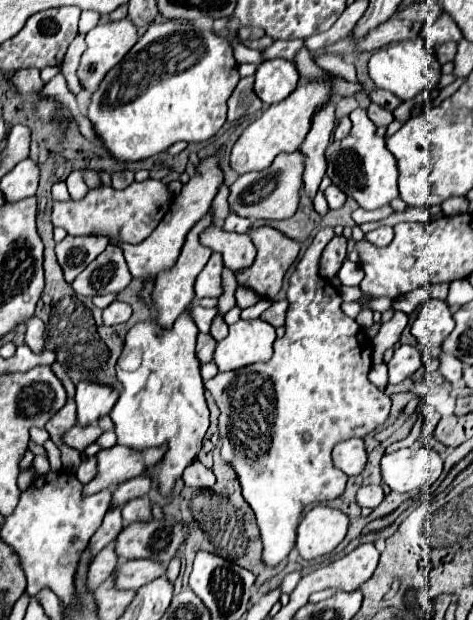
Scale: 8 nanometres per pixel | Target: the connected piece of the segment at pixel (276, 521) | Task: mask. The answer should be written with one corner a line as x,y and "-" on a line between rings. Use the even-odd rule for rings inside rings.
333,228
317,232
311,246
305,250
289,278
287,288
287,322
283,338
273,344
273,358
269,362
251,364
237,372
217,374
205,382
205,388
213,394
221,416
221,456
229,460
237,470
243,486
243,498
257,516
257,524
263,540
263,560
269,566
277,566
295,548
295,530
305,506
315,502
329,502
343,494
347,476
333,468
331,450
333,444
351,436
365,436
381,426
391,410
391,400
377,386
367,380
371,370
371,338
361,326
341,312
341,294
335,286
317,274
319,258
327,242
335,236
-
265,410
273,410
273,420
265,420

